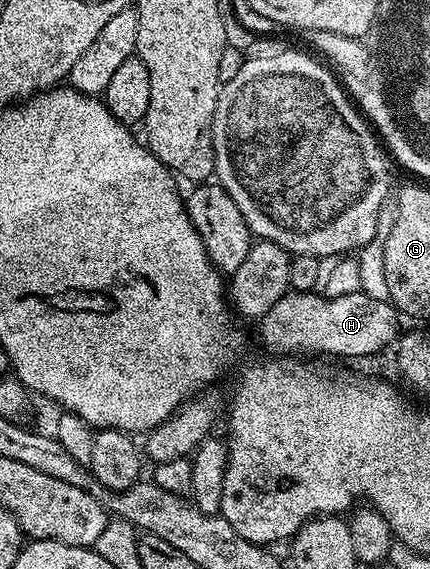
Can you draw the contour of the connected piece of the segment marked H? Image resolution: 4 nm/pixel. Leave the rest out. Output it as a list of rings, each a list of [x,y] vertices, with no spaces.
[[[314,292],[284,294],[279,304],[260,318],[261,334],[277,356],[297,356],[300,350],[309,354],[338,354],[341,358],[365,358],[368,354],[377,354],[398,341],[399,314],[393,303],[384,297],[365,293],[335,298]]]

